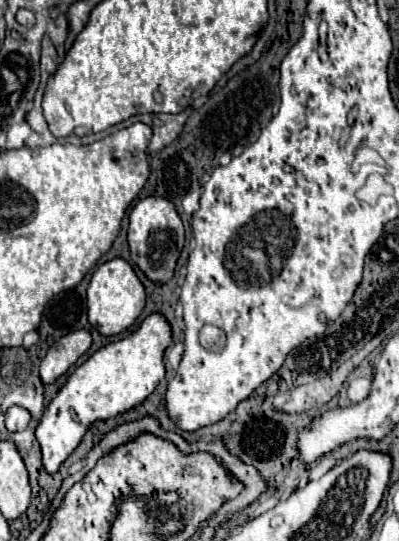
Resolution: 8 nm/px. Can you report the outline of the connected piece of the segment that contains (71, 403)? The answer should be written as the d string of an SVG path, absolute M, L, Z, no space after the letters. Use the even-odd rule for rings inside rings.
M152 314L134 334L100 348L72 372L68 382L46 406L36 428L36 438L42 448L42 464L48 474L56 474L60 470L62 462L78 448L84 434L96 420L108 420L124 414L140 406L156 390L158 382L164 378L162 354L170 342L170 324L164 316Z

